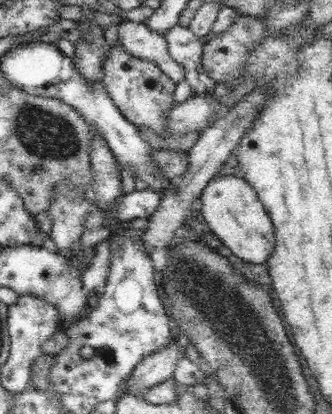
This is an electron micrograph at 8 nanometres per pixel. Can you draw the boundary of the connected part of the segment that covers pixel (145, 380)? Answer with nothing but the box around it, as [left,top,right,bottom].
[122,344,182,396]

